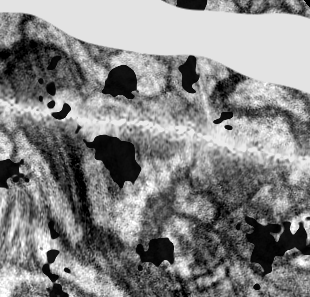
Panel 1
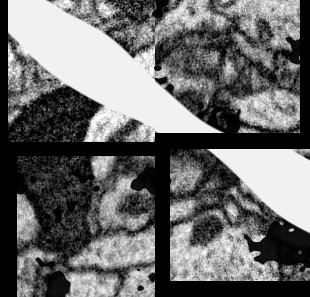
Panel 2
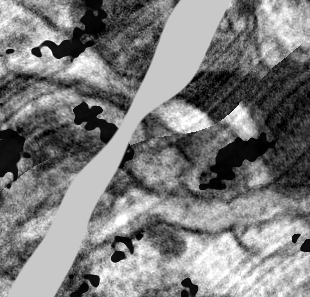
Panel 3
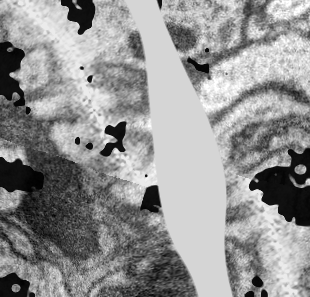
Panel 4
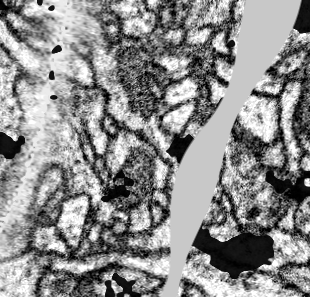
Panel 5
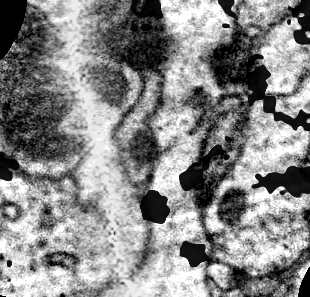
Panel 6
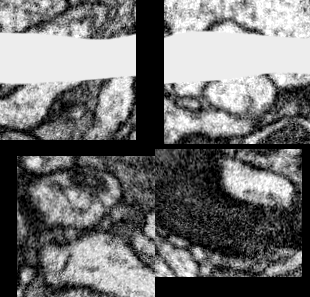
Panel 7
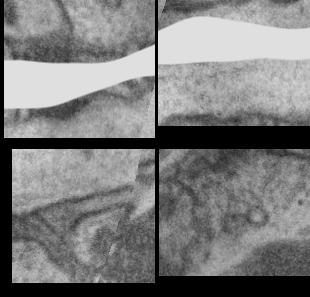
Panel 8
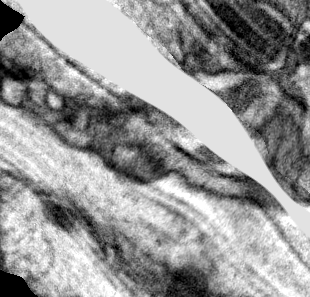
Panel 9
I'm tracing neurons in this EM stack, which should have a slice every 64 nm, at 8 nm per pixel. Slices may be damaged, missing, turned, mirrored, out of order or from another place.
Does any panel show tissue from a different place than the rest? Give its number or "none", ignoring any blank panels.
5

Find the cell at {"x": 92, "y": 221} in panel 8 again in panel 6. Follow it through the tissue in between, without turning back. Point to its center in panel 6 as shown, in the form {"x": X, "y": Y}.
{"x": 108, "y": 88}

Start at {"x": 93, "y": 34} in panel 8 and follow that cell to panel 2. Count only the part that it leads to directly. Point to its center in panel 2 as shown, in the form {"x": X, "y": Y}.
{"x": 246, "y": 258}

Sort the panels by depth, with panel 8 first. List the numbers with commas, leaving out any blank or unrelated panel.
8, 9, 6, 4, 2, 3, 7, 1

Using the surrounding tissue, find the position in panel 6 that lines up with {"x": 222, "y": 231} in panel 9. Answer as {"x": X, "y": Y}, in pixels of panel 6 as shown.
{"x": 188, "y": 56}

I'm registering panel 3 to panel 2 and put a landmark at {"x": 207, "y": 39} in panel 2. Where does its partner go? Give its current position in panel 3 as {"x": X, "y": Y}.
{"x": 54, "y": 85}

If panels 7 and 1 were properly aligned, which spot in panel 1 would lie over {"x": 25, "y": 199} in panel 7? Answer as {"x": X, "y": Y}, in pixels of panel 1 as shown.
{"x": 148, "y": 204}

